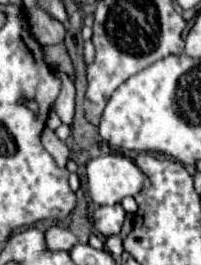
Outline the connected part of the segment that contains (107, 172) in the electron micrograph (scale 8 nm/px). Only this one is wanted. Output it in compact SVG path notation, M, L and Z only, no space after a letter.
M102 155L86 165L88 193L96 205L114 205L124 197L136 197L144 185L144 173L124 155Z

